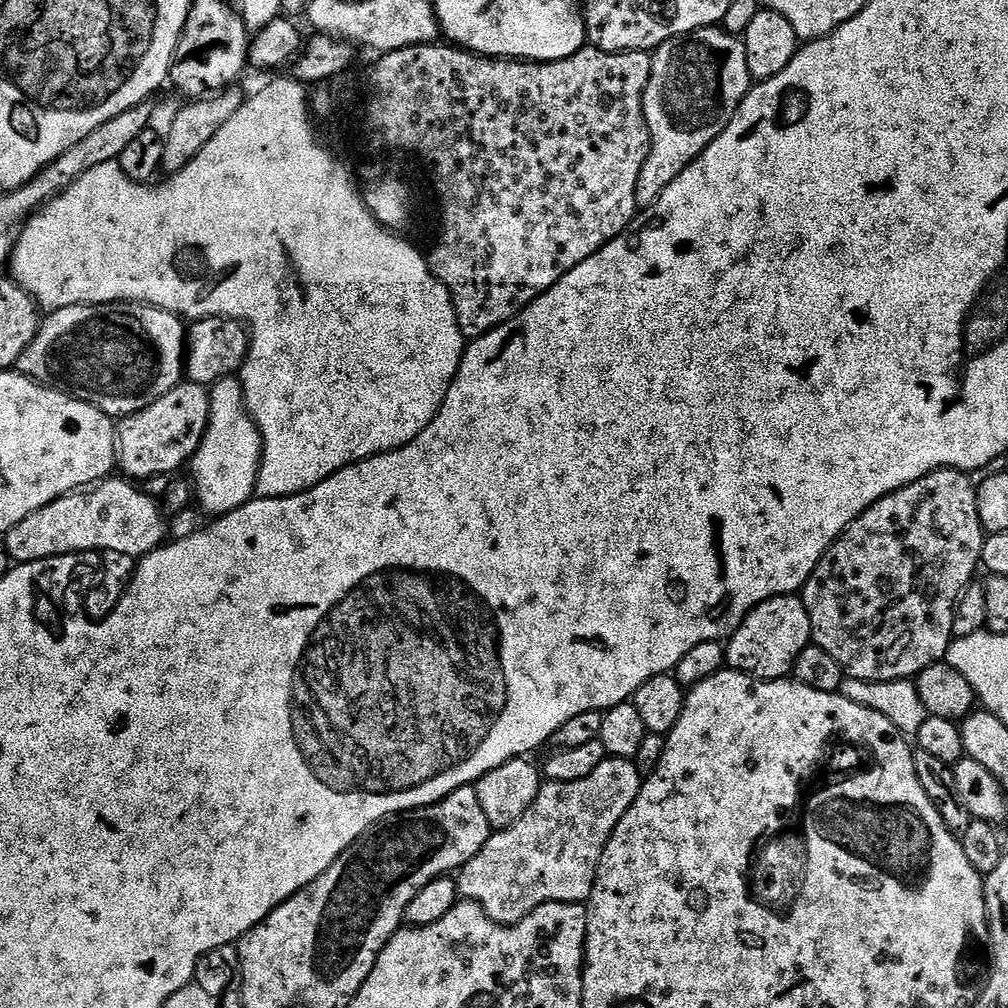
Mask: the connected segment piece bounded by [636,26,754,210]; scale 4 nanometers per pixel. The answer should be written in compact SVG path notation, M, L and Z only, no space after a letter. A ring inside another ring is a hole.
M720 26L699 28L670 38L654 49L651 58L652 69L644 91L648 157L638 174L636 187L636 206L640 210L652 205L662 194L662 190L666 190L666 186L670 186L670 182L674 182L674 178L678 178L682 170L690 167L712 145L714 138L722 134L722 130L726 130L726 126L739 110L740 103L746 98L749 88L754 84L750 66L746 66L746 46L743 39L732 36Z

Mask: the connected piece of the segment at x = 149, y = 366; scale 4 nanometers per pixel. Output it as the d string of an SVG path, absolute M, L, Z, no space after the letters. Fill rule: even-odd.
M79 304L59 308L41 319L34 340L22 350L16 368L20 375L29 376L45 388L64 392L74 400L81 400L110 417L119 418L146 410L150 402L162 398L162 394L170 394L174 386L182 383L185 347L185 321L173 312L152 308L148 304Z

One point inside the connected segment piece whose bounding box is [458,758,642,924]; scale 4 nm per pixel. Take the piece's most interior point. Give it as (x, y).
(552, 854)

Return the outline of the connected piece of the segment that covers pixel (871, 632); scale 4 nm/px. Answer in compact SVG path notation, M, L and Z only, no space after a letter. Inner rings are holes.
M938 468L936 471L926 474L920 480L891 492L884 496L874 506L870 506L861 514L841 536L826 550L826 554L818 562L814 574L804 583L802 599L806 606L806 614L810 618L812 627L812 643L818 645L838 666L844 668L845 677L854 680L907 680L920 675L926 666L939 664L948 655L948 648L954 639L952 626L956 603L960 601L960 595L964 593L964 587L973 583L972 576L981 567L980 555L986 539L986 533L982 522L978 518L978 506L976 505L977 487L972 485L969 477L963 471L954 468Z

